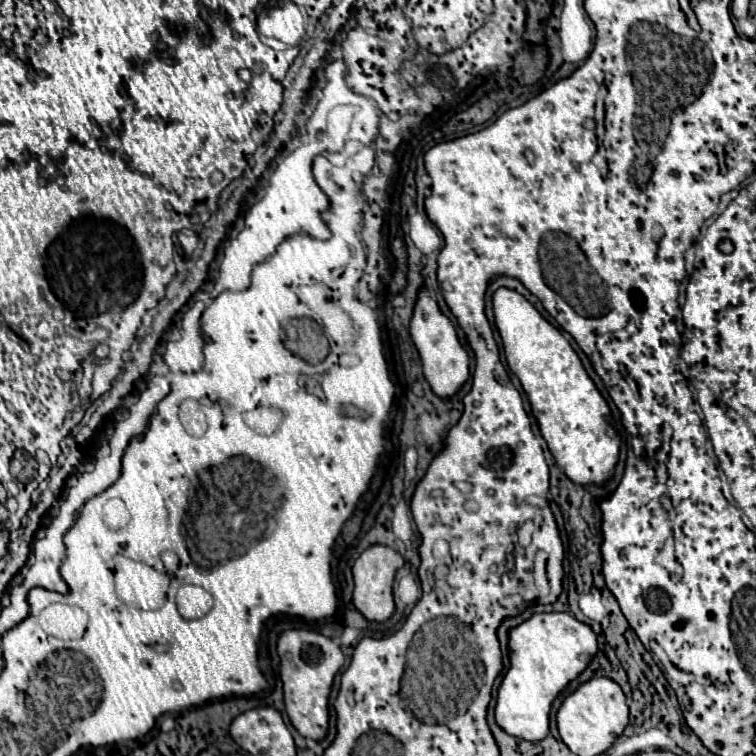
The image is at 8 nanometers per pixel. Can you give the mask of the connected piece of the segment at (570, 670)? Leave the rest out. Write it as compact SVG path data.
M542 612L510 630L510 670L496 700L496 722L510 736L538 742L550 732L550 708L564 688L582 674L598 652L594 630L568 612Z

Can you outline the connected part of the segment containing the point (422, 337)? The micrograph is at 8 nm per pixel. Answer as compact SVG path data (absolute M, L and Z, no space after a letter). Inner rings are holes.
M426 288L420 290L420 298L416 302L414 316L410 322L410 334L418 348L418 354L422 360L422 370L424 370L424 376L426 376L432 392L436 392L436 396L454 396L470 376L470 368L468 368L470 360L468 360L468 354L462 348L462 344L458 342L454 326L440 312L436 300L430 296L430 292Z

